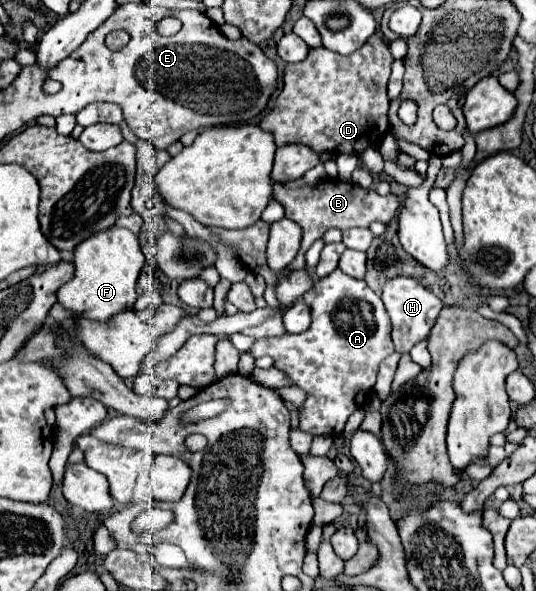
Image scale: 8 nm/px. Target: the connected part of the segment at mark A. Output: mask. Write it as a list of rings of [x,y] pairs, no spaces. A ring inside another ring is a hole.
[[[334,269],[330,275],[316,279],[310,293],[306,293],[304,303],[310,307],[312,325],[300,335],[282,335],[270,341],[258,341],[248,351],[252,357],[268,355],[274,359],[274,367],[284,371],[288,379],[306,393],[300,413],[300,429],[312,435],[340,435],[344,431],[346,419],[360,409],[372,395],[376,383],[378,365],[394,353],[394,343],[390,339],[390,317],[384,309],[382,299],[366,285],[366,281],[352,279],[350,275]]]

